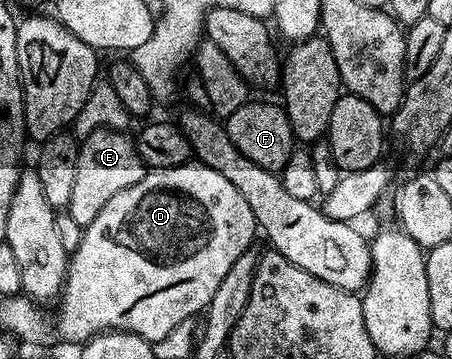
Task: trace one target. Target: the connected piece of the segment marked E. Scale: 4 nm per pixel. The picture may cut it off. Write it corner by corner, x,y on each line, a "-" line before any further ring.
98,128
89,136
83,137
78,154
78,171
74,177
74,187
70,193
67,212
74,222
78,222
81,230
87,228
94,218
98,218
102,206
118,194
118,190
126,190
126,186
134,186
134,182
142,182
146,166
136,152
136,141
124,130
114,128

